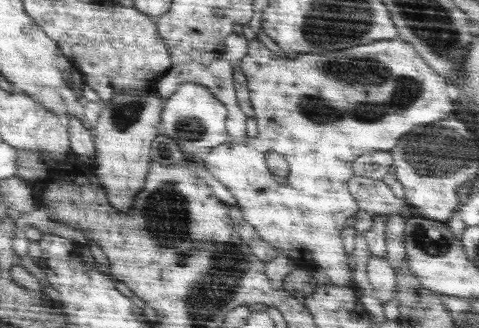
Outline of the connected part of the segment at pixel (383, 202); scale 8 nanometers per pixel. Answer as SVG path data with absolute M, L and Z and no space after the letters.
M353 176L348 180L348 189L357 202L357 206L370 215L390 215L401 213L406 209L413 211L413 206L403 198L397 198L388 184L383 181Z

